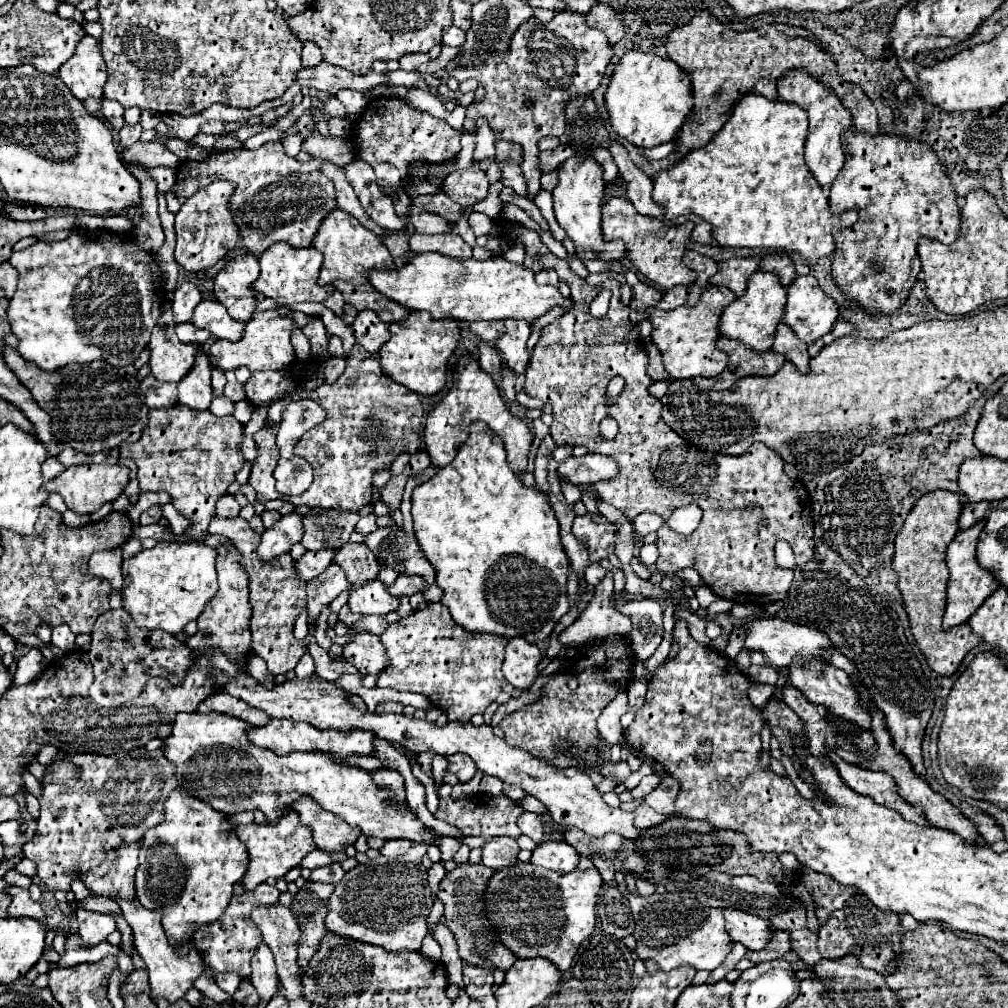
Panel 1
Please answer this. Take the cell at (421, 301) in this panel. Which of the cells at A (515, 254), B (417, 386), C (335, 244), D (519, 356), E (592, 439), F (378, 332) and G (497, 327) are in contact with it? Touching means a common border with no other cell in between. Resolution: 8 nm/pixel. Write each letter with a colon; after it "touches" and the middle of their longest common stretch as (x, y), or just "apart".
A: touches (510, 261)
B: touches (433, 316)
C: touches (381, 292)
D: touches (518, 319)
E: touches (570, 305)
F: apart
G: touches (487, 321)

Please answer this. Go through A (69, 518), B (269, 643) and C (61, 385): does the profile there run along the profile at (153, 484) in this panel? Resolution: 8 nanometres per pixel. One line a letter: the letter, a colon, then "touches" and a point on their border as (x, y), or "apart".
A: apart
B: touches (208, 524)
C: touches (141, 432)

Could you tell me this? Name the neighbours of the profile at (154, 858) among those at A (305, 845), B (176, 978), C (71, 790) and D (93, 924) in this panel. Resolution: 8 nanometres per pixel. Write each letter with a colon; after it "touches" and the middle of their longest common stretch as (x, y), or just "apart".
A: touches (247, 851)
B: touches (161, 919)
C: touches (163, 813)
D: apart

